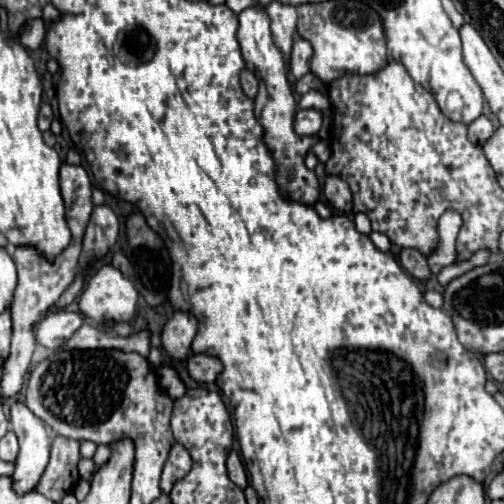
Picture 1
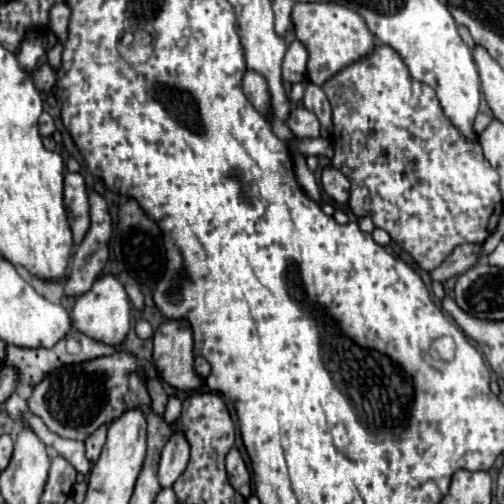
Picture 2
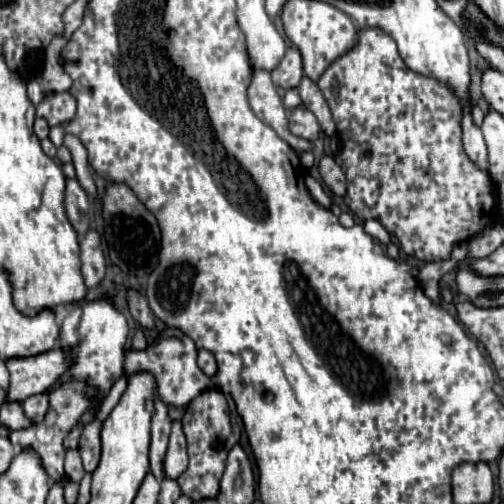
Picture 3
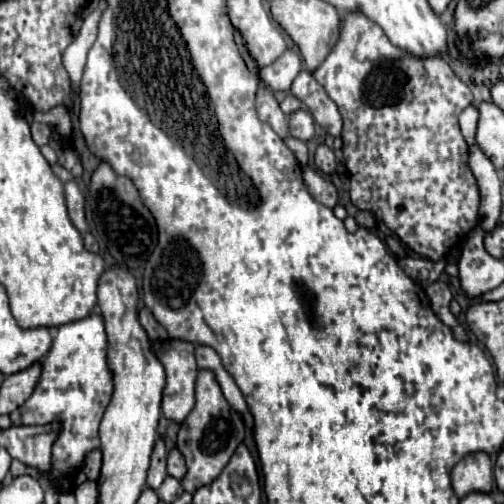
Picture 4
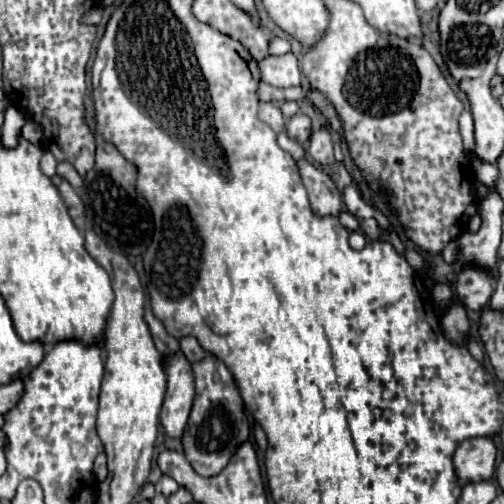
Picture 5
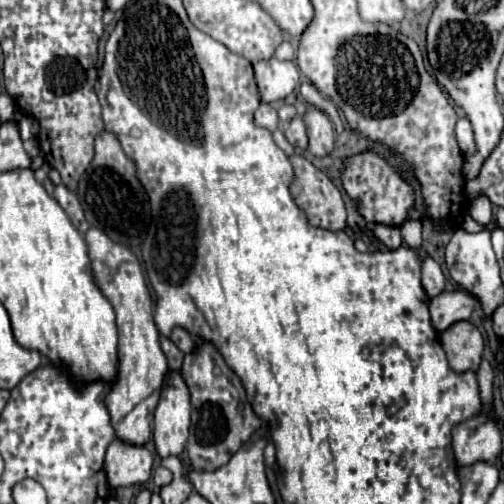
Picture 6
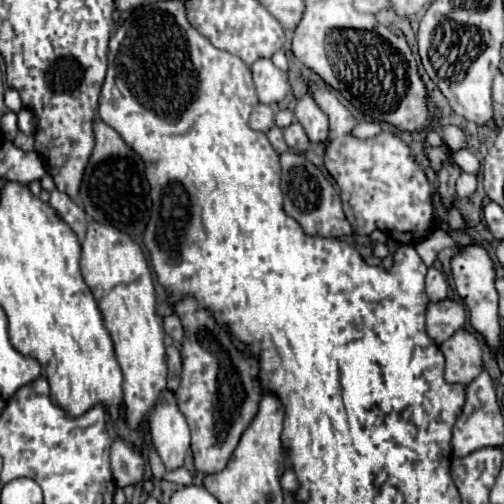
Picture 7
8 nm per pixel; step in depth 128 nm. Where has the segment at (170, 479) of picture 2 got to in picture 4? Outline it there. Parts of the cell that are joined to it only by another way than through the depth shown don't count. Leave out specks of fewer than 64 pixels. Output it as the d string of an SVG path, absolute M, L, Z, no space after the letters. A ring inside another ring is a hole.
M172 448L172 450L168 452L166 468L168 468L168 474L178 480L181 480L184 474L186 474L186 464L184 464L184 456L180 454L180 450L178 450L178 448Z

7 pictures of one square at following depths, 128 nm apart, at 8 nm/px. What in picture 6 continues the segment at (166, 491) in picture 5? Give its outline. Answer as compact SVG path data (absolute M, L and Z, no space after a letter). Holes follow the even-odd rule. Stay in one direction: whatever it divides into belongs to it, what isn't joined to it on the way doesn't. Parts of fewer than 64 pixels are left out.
M158 466L158 468L154 470L154 476L152 476L152 478L154 478L154 484L162 488L162 486L166 486L166 484L172 482L172 472L166 470L164 466Z

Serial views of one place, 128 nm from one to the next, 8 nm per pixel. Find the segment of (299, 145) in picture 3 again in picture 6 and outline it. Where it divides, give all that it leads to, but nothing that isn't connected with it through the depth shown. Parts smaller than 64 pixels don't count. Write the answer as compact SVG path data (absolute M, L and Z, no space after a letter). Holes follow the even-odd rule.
M260 104L260 108L254 114L254 122L256 122L256 126L262 126L262 128L274 132L278 128L278 114L270 104Z

